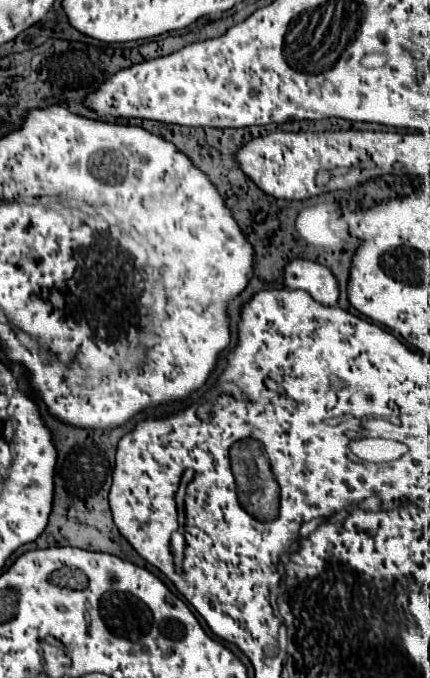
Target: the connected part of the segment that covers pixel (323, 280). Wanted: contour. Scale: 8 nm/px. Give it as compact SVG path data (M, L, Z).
M295 260L287 264L283 282L291 290L309 292L323 306L339 304L339 282L333 272L311 260Z

